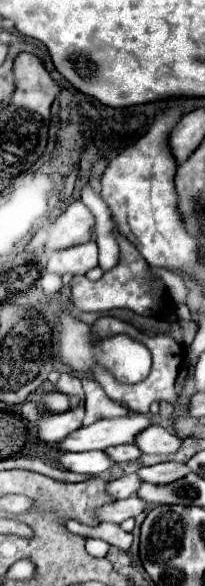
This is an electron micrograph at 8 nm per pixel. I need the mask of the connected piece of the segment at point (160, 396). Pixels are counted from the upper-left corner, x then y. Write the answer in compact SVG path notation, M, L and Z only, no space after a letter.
M158 333L154 337L148 337L148 339L140 339L140 343L144 343L150 353L152 353L152 371L150 375L142 381L142 383L136 383L136 385L122 385L118 383L110 373L100 373L100 369L96 371L96 379L100 377L102 379L102 387L106 393L110 393L110 397L122 405L126 405L130 411L136 411L136 413L144 413L148 411L153 403L166 403L172 404L174 407L179 407L178 396L175 394L175 381L178 373L183 367L185 361L185 351L182 350L182 345L176 343L172 337L168 337L166 333Z

